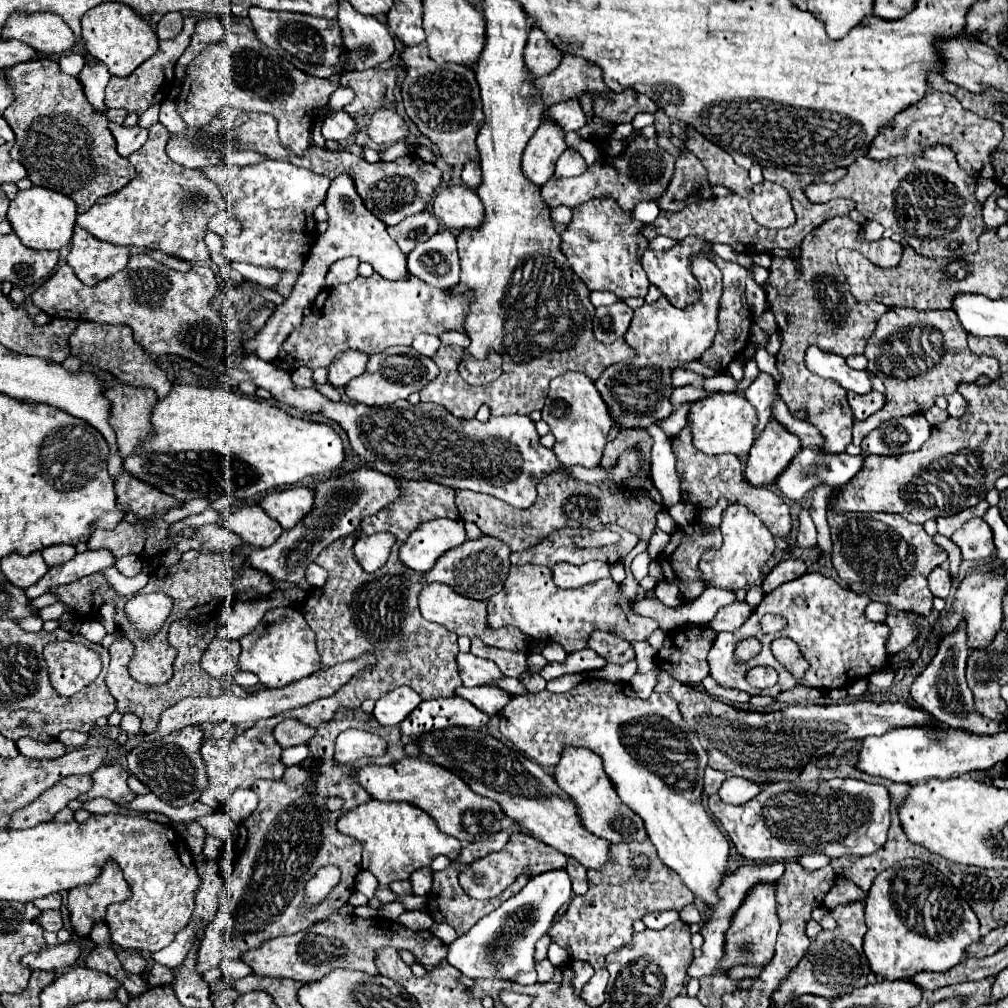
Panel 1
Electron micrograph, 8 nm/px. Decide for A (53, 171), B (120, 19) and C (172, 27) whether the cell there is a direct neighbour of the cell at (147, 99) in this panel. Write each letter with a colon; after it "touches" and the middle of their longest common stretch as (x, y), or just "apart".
A: touches (117, 108)
B: touches (139, 64)
C: touches (177, 34)

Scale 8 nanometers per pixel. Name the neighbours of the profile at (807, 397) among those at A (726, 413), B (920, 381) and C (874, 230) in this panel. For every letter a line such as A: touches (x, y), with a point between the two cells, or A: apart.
A: apart
B: touches (874, 331)
C: touches (870, 240)

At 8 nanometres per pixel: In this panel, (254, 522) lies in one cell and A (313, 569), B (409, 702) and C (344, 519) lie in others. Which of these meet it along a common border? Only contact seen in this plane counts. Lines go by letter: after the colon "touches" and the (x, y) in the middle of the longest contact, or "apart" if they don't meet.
A: apart
B: apart
C: touches (272, 543)

